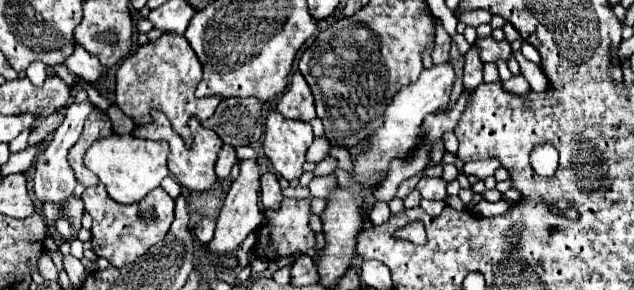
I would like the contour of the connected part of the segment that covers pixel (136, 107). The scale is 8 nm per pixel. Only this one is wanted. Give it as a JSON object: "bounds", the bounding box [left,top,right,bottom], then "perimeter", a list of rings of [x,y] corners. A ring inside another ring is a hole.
{"bounds":[116,34,220,146],"perimeter":[[[166,34],[146,46],[140,46],[136,54],[128,56],[122,62],[120,70],[116,72],[116,106],[126,116],[130,116],[138,126],[148,124],[152,120],[150,110],[164,112],[176,134],[180,134],[186,146],[190,146],[192,134],[188,130],[188,120],[196,116],[198,122],[204,122],[212,118],[216,106],[220,104],[218,96],[208,96],[200,100],[194,96],[200,78],[202,78],[202,66],[194,50],[190,48],[188,40],[180,34]]]}

